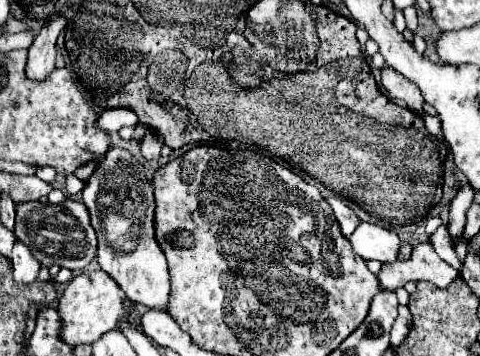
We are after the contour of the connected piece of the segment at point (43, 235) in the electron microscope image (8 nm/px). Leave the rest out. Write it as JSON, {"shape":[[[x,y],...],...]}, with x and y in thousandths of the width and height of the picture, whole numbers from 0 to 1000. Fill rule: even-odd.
{"shape":[[[138,562],[125,579],[92,573],[92,567],[54,567],[54,573],[33,573],[33,612],[42,629],[33,629],[33,663],[54,680],[54,691],[71,697],[75,730],[88,742],[79,787],[96,787],[96,764],[104,742],[121,742],[142,758],[175,758],[192,725],[200,725],[200,657],[188,629],[188,607],[175,573]],[[125,596],[133,596],[133,612],[125,618]]]}

